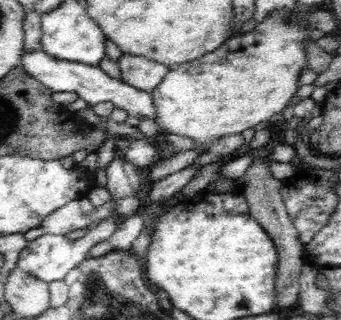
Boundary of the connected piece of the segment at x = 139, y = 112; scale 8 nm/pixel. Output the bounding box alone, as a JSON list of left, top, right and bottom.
[21,50,157,119]

